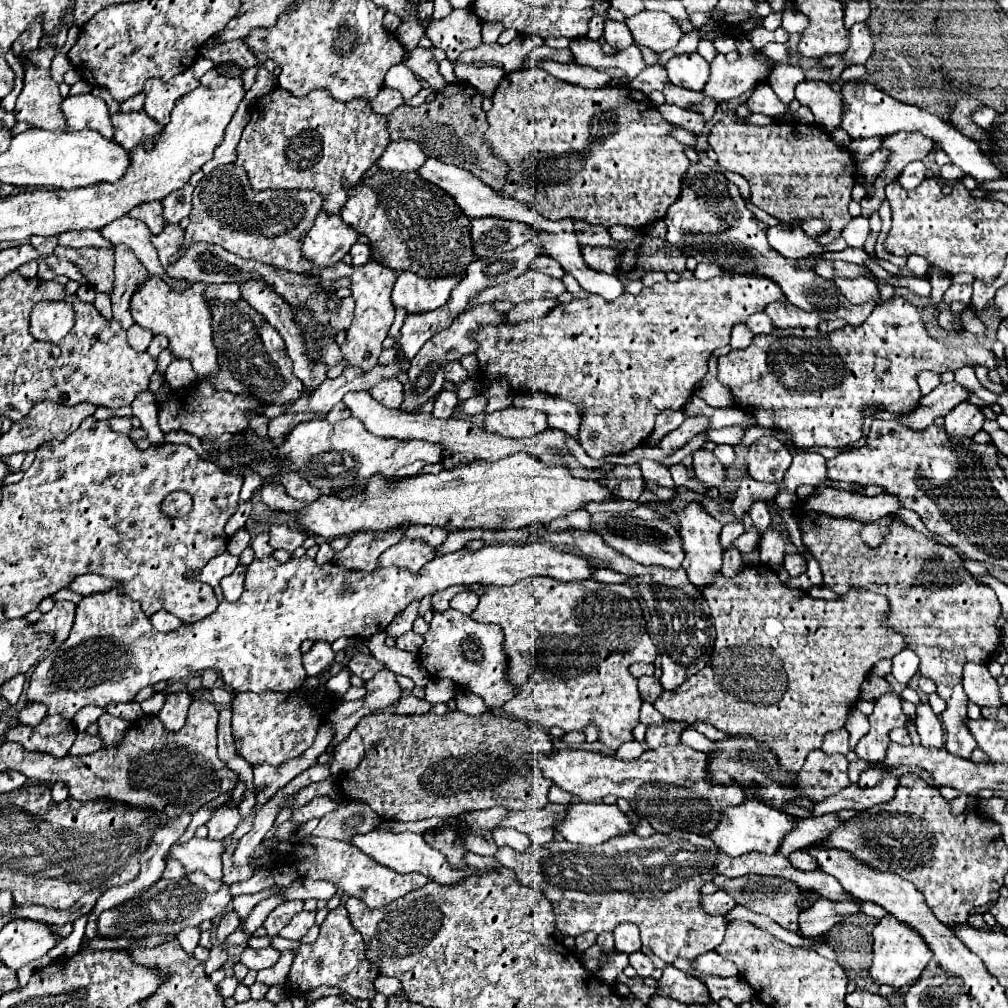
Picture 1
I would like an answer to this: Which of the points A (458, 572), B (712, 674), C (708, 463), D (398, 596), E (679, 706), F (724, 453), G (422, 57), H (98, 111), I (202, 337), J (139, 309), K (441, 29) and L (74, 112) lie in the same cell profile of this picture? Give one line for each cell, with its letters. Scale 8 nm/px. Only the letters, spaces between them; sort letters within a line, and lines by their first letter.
A D
B E
C
F
G
H L
I J
K

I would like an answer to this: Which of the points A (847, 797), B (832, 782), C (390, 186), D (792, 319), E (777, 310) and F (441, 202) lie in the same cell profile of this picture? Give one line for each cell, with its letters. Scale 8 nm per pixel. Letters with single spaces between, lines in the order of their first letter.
A
B
C F
D E

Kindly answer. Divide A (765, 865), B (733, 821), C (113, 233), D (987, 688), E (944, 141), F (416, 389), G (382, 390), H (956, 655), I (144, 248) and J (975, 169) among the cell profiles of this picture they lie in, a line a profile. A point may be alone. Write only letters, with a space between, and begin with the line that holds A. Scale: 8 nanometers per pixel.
A
B
C I
D
E J
F
G
H

